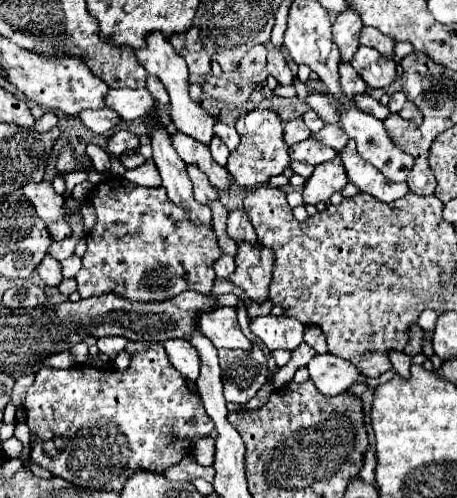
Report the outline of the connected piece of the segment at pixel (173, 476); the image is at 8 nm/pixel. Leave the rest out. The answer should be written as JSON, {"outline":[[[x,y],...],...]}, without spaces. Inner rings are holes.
{"outline":[[[183,458],[179,464],[171,466],[163,476],[171,482],[191,482],[193,478],[203,478],[207,482],[213,482],[215,468],[205,468],[205,466],[199,466],[191,458]]]}

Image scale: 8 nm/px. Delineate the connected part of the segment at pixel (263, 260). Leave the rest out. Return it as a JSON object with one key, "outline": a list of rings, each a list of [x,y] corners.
{"outline":[[[239,244],[235,258],[235,272],[229,280],[239,286],[249,300],[267,302],[271,272],[273,272],[273,254],[269,248],[253,248],[251,244]]]}

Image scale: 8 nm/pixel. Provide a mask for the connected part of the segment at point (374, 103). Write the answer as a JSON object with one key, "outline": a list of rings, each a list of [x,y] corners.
{"outline":[[[365,94],[365,96],[357,96],[357,98],[355,98],[355,104],[357,104],[359,110],[363,110],[363,112],[367,112],[367,114],[379,118],[379,120],[385,120],[385,118],[391,114],[387,106],[379,104],[379,100],[371,98],[369,94]]]}

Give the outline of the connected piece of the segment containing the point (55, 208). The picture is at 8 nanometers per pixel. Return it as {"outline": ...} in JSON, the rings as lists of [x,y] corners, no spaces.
{"outline":[[[29,182],[23,186],[23,194],[29,198],[29,202],[35,206],[37,214],[41,220],[45,220],[47,224],[63,220],[65,212],[63,212],[63,196],[59,196],[53,186],[49,182]]]}

